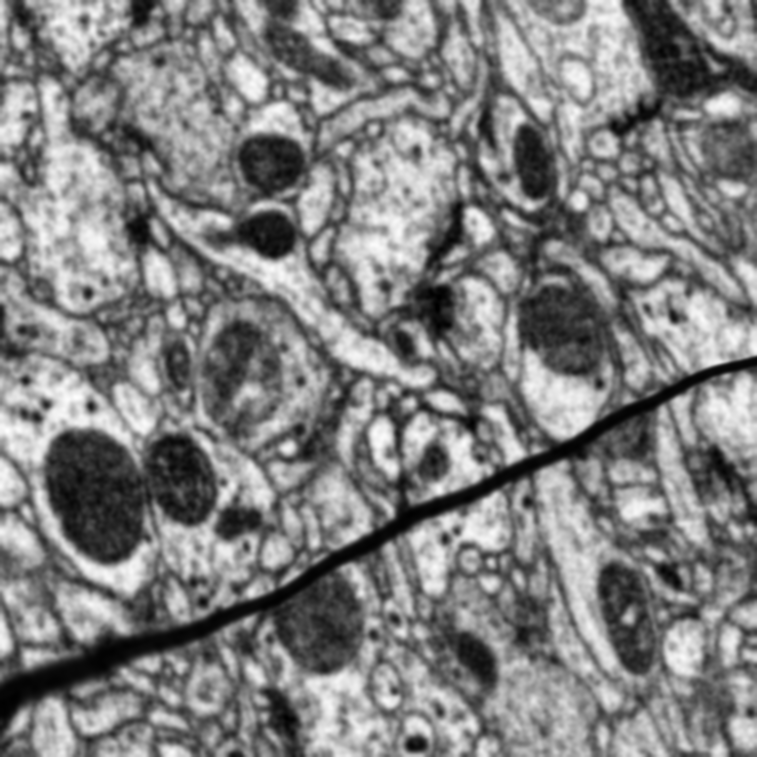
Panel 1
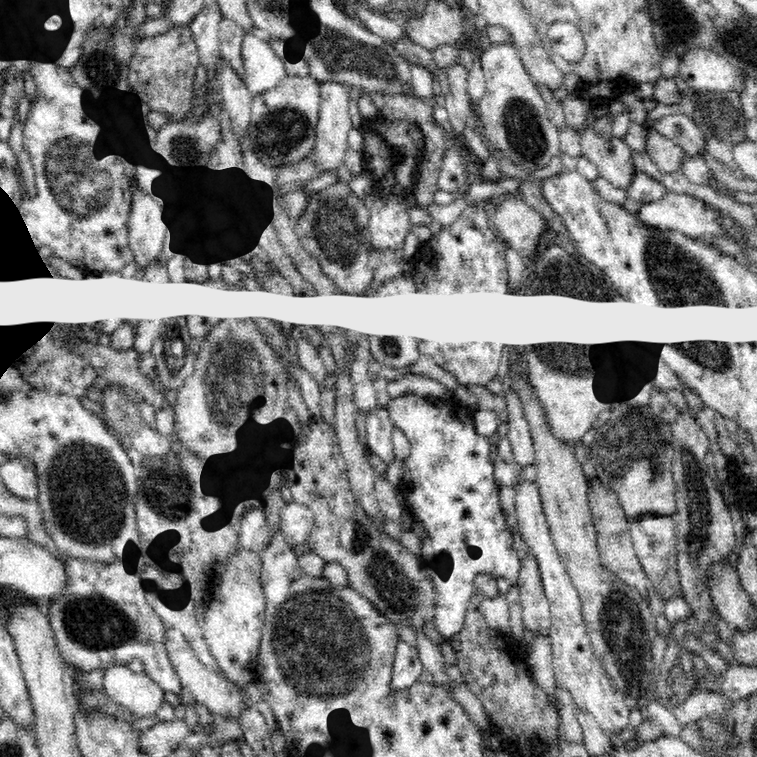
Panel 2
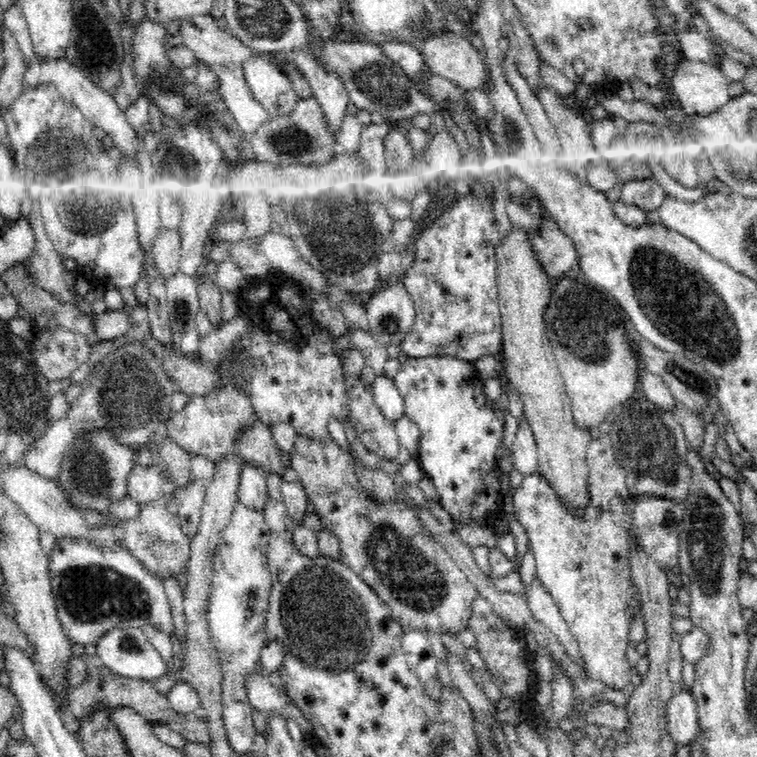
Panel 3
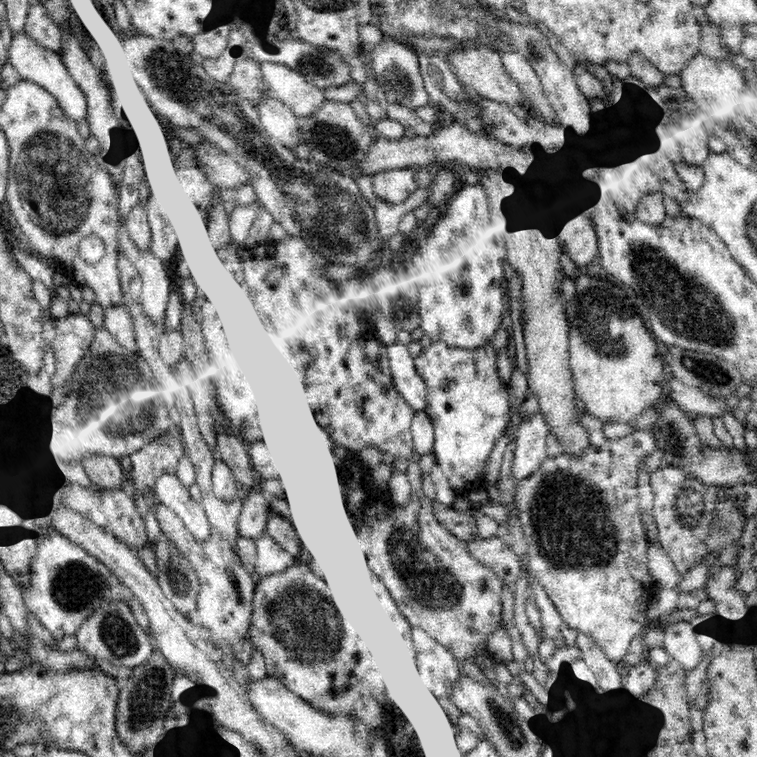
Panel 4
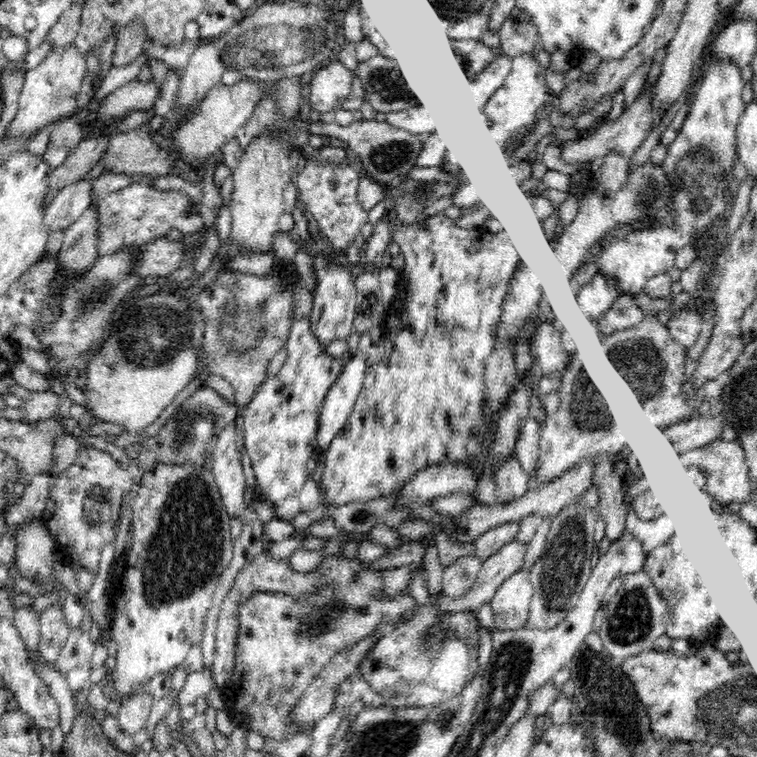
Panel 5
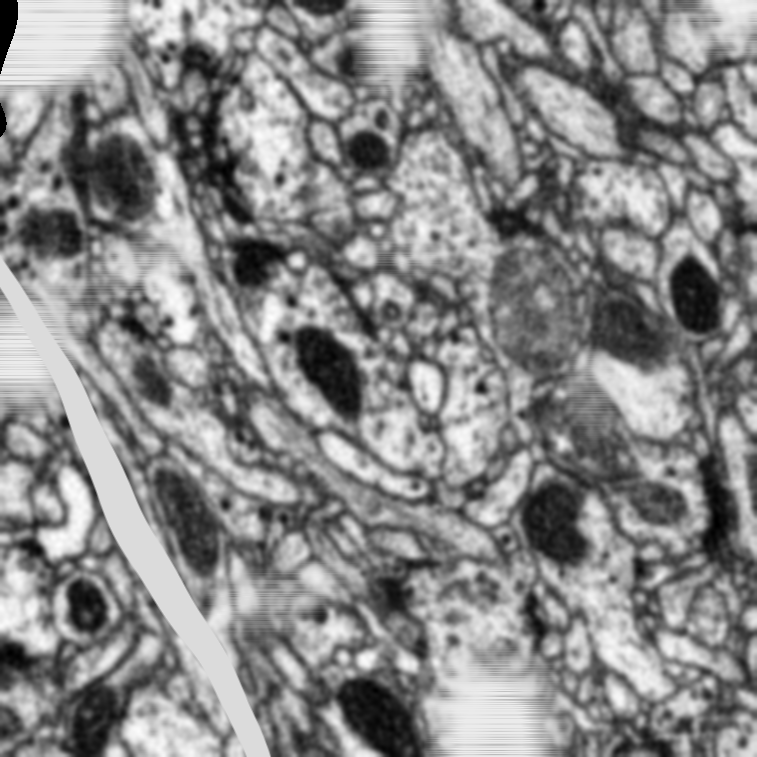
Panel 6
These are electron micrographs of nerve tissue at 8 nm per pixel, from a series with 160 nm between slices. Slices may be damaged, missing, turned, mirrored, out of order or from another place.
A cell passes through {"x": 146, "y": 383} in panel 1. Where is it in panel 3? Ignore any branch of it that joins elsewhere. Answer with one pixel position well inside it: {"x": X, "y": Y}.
{"x": 166, "y": 248}

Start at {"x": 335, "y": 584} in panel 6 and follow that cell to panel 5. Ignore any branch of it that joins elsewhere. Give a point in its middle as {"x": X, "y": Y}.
{"x": 507, "y": 561}

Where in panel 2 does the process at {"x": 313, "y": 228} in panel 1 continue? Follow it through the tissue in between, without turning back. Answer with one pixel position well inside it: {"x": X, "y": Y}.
{"x": 332, "y": 133}

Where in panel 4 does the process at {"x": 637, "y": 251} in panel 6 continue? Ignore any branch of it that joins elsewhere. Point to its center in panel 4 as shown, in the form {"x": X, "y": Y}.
{"x": 578, "y": 233}

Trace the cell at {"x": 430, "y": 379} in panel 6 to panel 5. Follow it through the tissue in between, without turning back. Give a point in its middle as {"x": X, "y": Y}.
{"x": 337, "y": 405}

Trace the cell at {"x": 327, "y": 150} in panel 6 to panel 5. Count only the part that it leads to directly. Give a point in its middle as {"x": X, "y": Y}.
{"x": 431, "y": 155}

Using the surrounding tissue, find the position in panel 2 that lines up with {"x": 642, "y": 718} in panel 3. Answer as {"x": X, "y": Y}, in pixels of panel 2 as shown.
{"x": 635, "y": 746}

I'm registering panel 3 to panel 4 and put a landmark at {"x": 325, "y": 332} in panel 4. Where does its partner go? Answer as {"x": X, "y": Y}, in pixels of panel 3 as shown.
{"x": 310, "y": 344}

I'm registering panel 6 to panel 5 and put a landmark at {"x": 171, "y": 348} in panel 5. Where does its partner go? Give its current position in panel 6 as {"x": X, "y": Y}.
{"x": 595, "y": 338}

